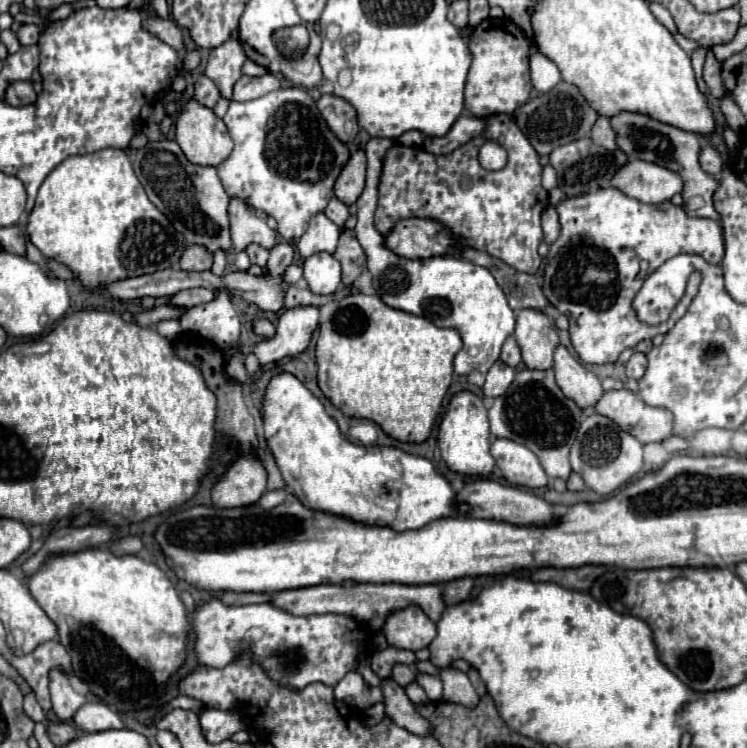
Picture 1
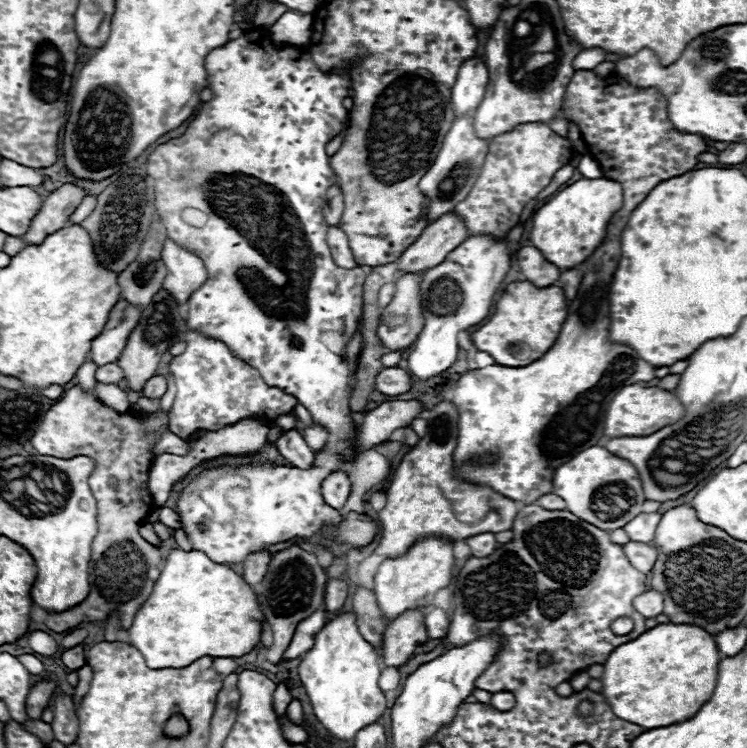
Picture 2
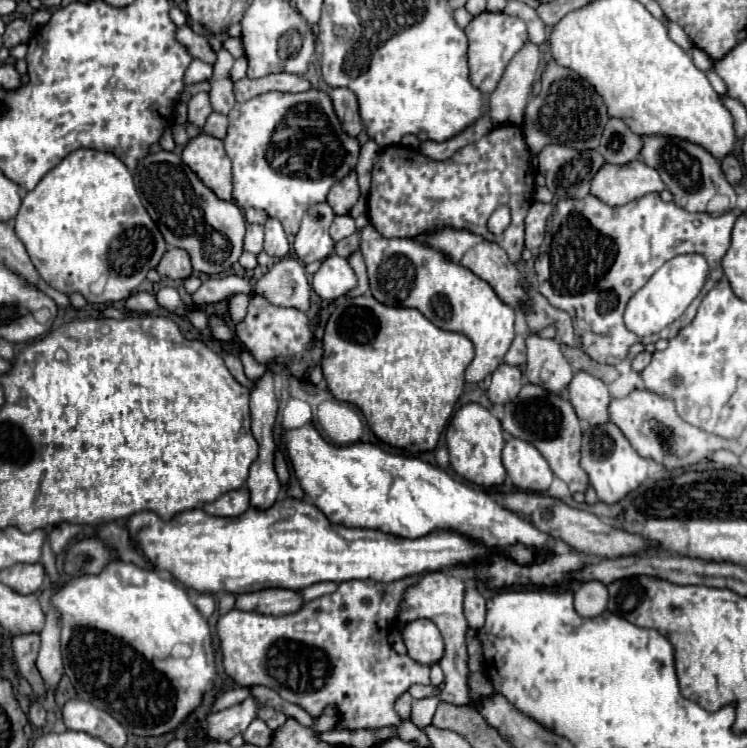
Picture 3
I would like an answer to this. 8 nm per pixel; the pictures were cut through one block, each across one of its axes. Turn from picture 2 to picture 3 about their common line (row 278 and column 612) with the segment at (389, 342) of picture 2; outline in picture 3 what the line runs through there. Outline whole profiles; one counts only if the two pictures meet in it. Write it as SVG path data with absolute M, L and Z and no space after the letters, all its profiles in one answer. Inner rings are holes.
M634 390L626 398L612 398L610 400L610 422L614 422L636 452L644 458L652 458L664 464L668 470L682 468L700 460L708 460L710 454L718 448L724 448L724 440L714 434L706 434L696 426L690 426L676 414L674 402L668 398L660 398L650 390Z

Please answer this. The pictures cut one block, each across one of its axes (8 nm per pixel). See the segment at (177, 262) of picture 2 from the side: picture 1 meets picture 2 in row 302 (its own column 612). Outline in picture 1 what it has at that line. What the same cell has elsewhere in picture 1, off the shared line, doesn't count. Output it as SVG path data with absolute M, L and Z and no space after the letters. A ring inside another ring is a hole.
M630 160L612 178L612 184L626 196L646 204L660 204L682 192L682 178L664 166L644 160Z

